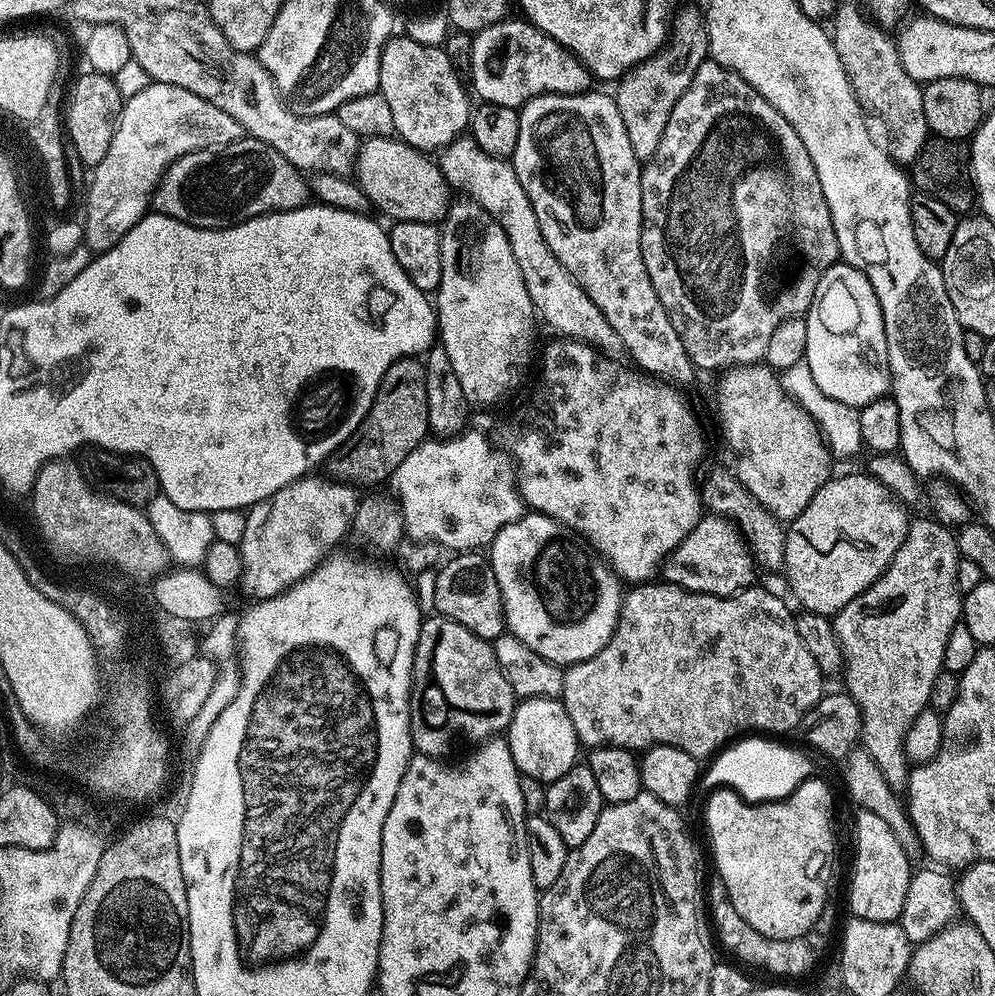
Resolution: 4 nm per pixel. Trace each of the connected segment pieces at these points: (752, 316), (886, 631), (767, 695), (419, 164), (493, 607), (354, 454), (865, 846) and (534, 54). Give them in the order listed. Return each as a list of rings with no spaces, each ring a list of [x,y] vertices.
[[[711,58],[702,62],[682,98],[670,110],[670,122],[666,122],[666,130],[662,130],[662,142],[658,142],[658,150],[647,157],[640,174],[642,186],[642,230],[640,231],[640,249],[642,262],[646,262],[646,274],[650,274],[650,282],[668,311],[670,322],[682,338],[684,352],[697,369],[727,369],[737,364],[754,364],[764,360],[764,351],[770,346],[770,334],[778,330],[783,320],[791,316],[804,316],[809,306],[816,299],[816,287],[822,274],[832,264],[840,260],[838,234],[834,234],[834,222],[830,218],[830,210],[822,194],[822,182],[818,182],[818,170],[806,154],[806,146],[802,146],[802,138],[786,122],[786,118],[750,82],[746,82],[734,70],[722,66]]]
[[[935,518],[928,520],[913,519],[908,525],[908,533],[902,542],[902,546],[898,546],[898,554],[894,554],[894,558],[886,566],[886,570],[867,588],[862,594],[858,594],[858,598],[854,598],[841,612],[836,613],[834,617],[834,627],[836,637],[840,643],[840,649],[844,655],[844,667],[842,669],[843,687],[846,689],[852,700],[860,707],[860,739],[863,751],[878,766],[878,770],[882,770],[882,774],[886,778],[886,782],[893,786],[904,786],[908,782],[908,774],[910,765],[908,763],[908,755],[904,752],[904,734],[908,729],[908,724],[918,718],[918,714],[928,708],[928,699],[930,698],[930,690],[934,690],[934,678],[938,678],[938,674],[944,666],[944,655],[946,654],[946,638],[950,638],[950,630],[954,630],[954,626],[961,623],[962,620],[962,593],[959,588],[958,578],[959,562],[961,560],[960,547],[956,545],[956,536],[953,529],[945,524],[940,523]]]
[[[645,582],[638,584],[628,589],[623,593],[620,602],[620,617],[616,623],[614,634],[610,638],[610,642],[602,650],[598,650],[598,654],[594,654],[594,658],[586,658],[577,664],[569,664],[564,668],[564,695],[562,697],[564,705],[566,706],[566,714],[570,714],[570,722],[574,722],[574,730],[576,731],[576,739],[580,741],[585,749],[591,750],[593,748],[605,748],[606,746],[614,746],[615,748],[631,748],[633,750],[647,750],[656,744],[673,744],[678,750],[686,750],[686,754],[697,758],[712,758],[717,755],[729,742],[735,741],[741,734],[776,734],[772,732],[788,732],[799,729],[800,722],[803,720],[806,713],[808,713],[817,702],[820,701],[821,696],[825,695],[826,678],[818,670],[818,662],[814,662],[814,658],[810,655],[810,650],[806,646],[806,642],[802,642],[802,638],[796,629],[796,616],[791,612],[778,597],[772,592],[767,592],[761,586],[753,586],[745,588],[744,591],[736,593],[734,596],[711,596],[705,592],[691,592],[685,588],[681,588],[678,584],[669,584],[667,582]]]
[[[373,136],[365,139],[357,157],[354,170],[360,188],[368,195],[369,205],[389,216],[389,221],[405,220],[406,222],[426,222],[427,224],[439,225],[448,215],[448,209],[454,203],[454,192],[447,178],[442,174],[439,163],[432,160],[431,155],[425,154],[419,148],[411,148],[399,138],[387,136]]]
[[[464,550],[453,556],[456,556],[453,560],[445,559],[442,564],[444,569],[436,572],[435,611],[458,622],[458,626],[466,626],[470,634],[478,634],[478,638],[489,642],[494,641],[506,631],[506,625],[502,590],[498,590],[498,578],[494,578],[492,561],[480,550]]]
[[[420,358],[395,360],[386,370],[376,391],[368,413],[359,421],[360,425],[345,444],[335,453],[336,460],[327,461],[328,468],[337,481],[349,486],[380,484],[384,479],[395,477],[398,466],[406,462],[406,454],[423,444],[429,435],[428,407],[426,406],[426,370]]]
[[[863,810],[857,813],[856,857],[852,860],[852,881],[848,884],[851,915],[857,920],[891,924],[899,921],[902,906],[906,906],[906,890],[912,881],[914,868],[898,838],[894,838],[894,830],[890,830],[878,814]]]
[[[509,18],[494,26],[486,26],[486,30],[473,35],[473,64],[470,73],[470,88],[480,95],[485,104],[510,106],[517,110],[524,107],[527,100],[535,96],[576,96],[593,87],[594,77],[588,68],[570,50],[566,50],[554,38],[550,38],[542,30],[538,30],[527,19]]]

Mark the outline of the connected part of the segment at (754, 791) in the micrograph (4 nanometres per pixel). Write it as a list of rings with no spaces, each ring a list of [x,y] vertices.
[[[740,738],[729,743],[711,761],[702,776],[702,784],[708,790],[730,788],[749,802],[784,800],[796,787],[813,775],[813,757],[807,751],[775,744],[772,738]]]

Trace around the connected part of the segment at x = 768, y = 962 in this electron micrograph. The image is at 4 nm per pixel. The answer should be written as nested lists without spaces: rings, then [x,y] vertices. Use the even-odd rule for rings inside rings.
[[[718,875],[711,877],[712,881],[706,884],[706,908],[710,913],[711,923],[714,925],[714,936],[728,952],[737,956],[735,959],[749,969],[761,968],[772,976],[804,976],[816,964],[816,952],[807,943],[807,939],[775,940],[766,938],[766,934],[758,934],[738,910],[734,910],[734,902],[726,894],[726,886]],[[749,964],[749,965],[748,965]],[[752,967],[752,968],[751,968]]]

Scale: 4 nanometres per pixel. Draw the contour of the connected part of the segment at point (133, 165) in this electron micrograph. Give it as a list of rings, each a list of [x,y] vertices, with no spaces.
[[[151,82],[138,94],[125,99],[120,109],[120,119],[116,122],[116,133],[110,142],[110,150],[106,150],[106,158],[102,158],[102,162],[98,162],[98,166],[90,172],[92,185],[88,188],[88,213],[82,219],[83,243],[96,254],[113,248],[141,218],[149,215],[150,201],[156,193],[156,187],[160,184],[164,171],[175,160],[191,152],[199,152],[202,148],[229,144],[241,132],[240,123],[230,118],[230,114],[198,98],[198,94],[182,90],[182,86]]]

